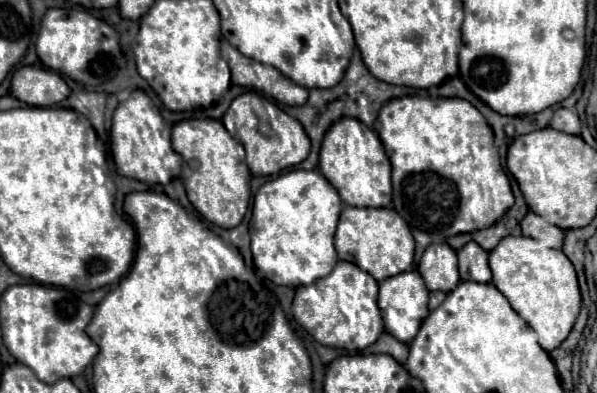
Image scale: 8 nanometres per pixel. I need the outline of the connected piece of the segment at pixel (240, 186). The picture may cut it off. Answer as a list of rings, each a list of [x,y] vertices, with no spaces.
[[[189,119],[173,127],[173,149],[183,157],[181,181],[193,207],[213,225],[233,229],[241,223],[249,207],[249,169],[237,153],[237,141],[217,119]]]

